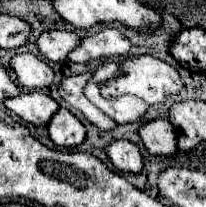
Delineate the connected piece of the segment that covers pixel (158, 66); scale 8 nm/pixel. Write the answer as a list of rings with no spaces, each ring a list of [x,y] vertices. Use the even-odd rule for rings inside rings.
[[[147,54],[127,58],[127,60],[119,62],[119,68],[125,70],[127,76],[119,76],[117,80],[107,83],[100,90],[101,95],[108,100],[115,99],[119,94],[133,94],[133,96],[143,98],[147,104],[159,104],[159,102],[163,102],[163,98],[173,96],[183,88],[183,80],[171,64],[167,64],[159,58],[147,56]]]

